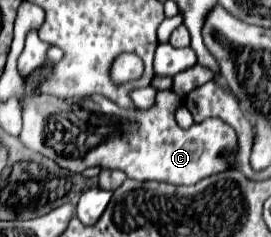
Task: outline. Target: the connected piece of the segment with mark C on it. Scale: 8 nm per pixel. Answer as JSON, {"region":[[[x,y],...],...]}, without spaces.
{"region":[[[157,91],[155,103],[149,109],[123,109],[123,107],[115,105],[111,99],[107,99],[103,95],[91,95],[91,97],[83,97],[83,99],[61,99],[61,97],[55,97],[55,95],[39,95],[35,99],[27,99],[25,105],[23,105],[23,129],[21,129],[19,139],[31,151],[37,151],[37,153],[53,159],[59,167],[63,167],[67,171],[73,171],[73,173],[83,173],[89,167],[101,167],[101,169],[121,169],[129,179],[137,179],[137,181],[165,181],[165,183],[171,183],[171,185],[195,185],[197,181],[201,181],[201,179],[205,179],[209,175],[215,175],[215,173],[221,173],[225,169],[231,169],[221,153],[223,151],[233,151],[237,147],[235,129],[231,125],[223,123],[221,119],[205,119],[201,125],[193,125],[189,129],[181,129],[175,123],[175,105],[169,105],[169,93],[173,93],[173,91]]]}

